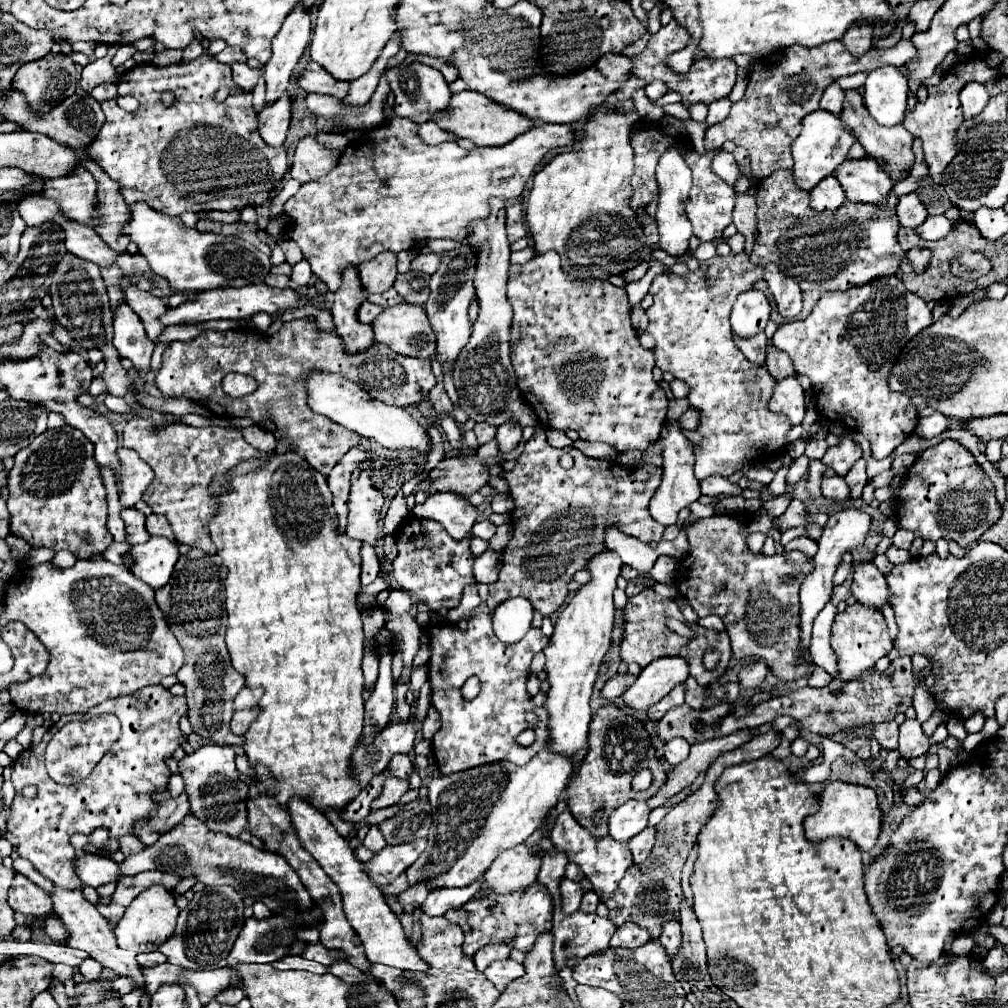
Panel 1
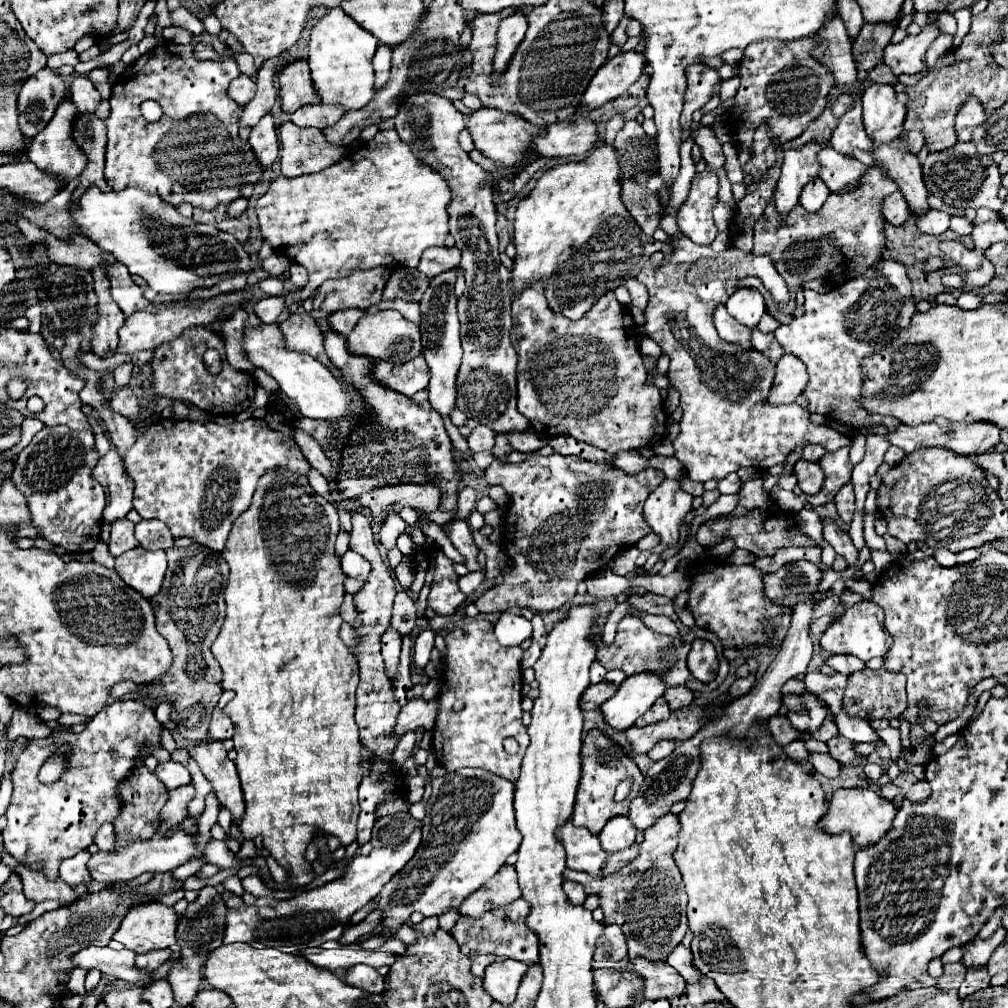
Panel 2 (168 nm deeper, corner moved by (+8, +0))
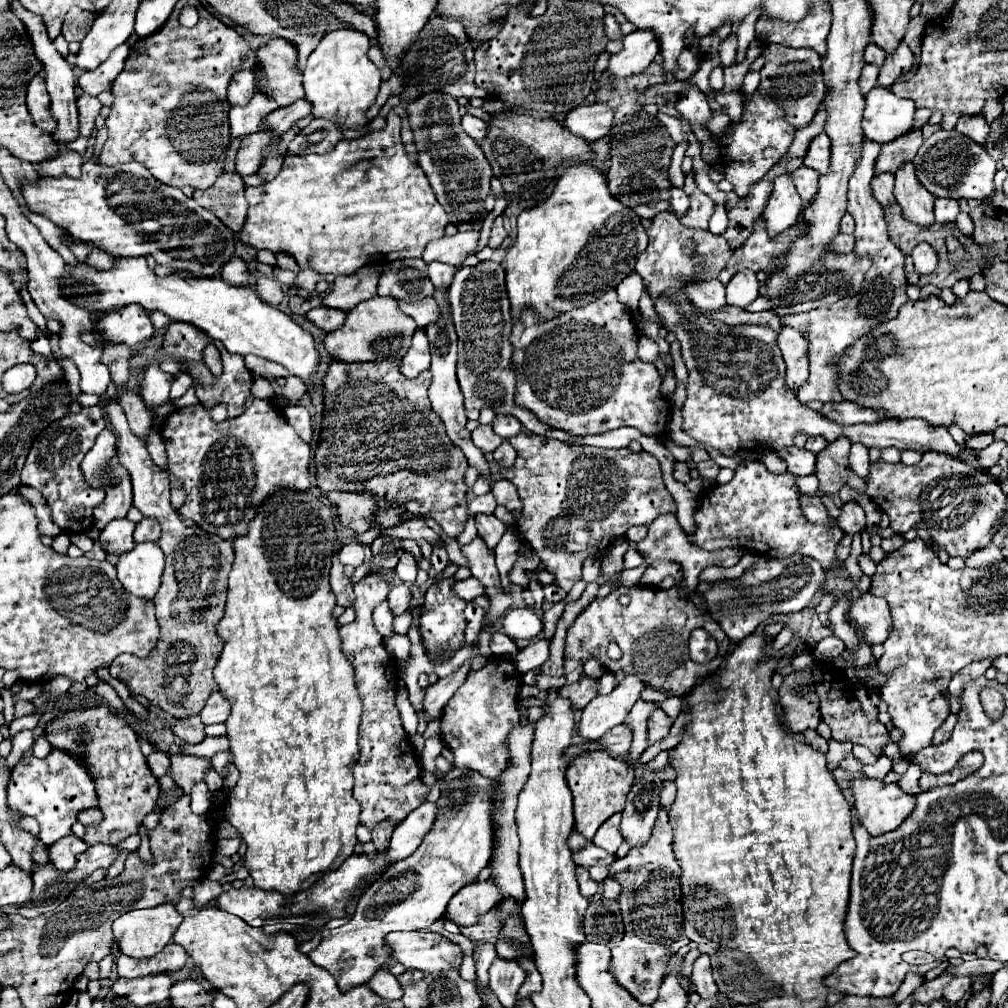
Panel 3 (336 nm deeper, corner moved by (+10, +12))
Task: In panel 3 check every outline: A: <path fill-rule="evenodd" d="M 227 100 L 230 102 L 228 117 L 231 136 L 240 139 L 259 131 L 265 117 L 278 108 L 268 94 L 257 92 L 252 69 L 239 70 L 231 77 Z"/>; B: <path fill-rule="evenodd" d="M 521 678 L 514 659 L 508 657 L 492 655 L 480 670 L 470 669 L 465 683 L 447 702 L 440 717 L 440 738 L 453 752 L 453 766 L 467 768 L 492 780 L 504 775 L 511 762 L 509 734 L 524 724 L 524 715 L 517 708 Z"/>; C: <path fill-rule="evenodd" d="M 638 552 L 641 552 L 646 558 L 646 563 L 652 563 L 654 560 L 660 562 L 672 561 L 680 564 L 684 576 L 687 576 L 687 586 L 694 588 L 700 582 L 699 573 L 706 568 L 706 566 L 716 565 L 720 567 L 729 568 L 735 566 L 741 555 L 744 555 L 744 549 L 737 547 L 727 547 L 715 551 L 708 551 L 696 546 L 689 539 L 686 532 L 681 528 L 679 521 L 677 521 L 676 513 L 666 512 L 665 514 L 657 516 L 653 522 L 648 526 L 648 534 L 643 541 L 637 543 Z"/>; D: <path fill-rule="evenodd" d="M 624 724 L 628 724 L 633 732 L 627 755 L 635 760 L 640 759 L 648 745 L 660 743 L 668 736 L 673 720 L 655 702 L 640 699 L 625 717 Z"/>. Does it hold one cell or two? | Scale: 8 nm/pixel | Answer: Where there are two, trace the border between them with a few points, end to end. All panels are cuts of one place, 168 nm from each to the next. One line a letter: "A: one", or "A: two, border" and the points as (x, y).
A: two, border (257, 92), (244, 104), (230, 105)
B: one
C: one
D: two, border (659, 709), (657, 708), (647, 721), (648, 744)

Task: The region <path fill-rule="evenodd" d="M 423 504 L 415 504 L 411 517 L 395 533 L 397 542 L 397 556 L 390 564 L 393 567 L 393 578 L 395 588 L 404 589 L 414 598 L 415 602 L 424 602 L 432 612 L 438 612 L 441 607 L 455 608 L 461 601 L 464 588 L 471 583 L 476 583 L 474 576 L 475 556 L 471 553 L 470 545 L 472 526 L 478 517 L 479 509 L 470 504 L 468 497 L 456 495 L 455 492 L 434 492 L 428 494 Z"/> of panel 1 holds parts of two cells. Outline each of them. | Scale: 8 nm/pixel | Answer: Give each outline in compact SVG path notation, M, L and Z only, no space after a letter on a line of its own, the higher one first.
M434 492L428 494L423 504L415 504L412 516L436 520L454 540L468 536L478 517L479 509L470 504L468 497L455 492Z
M408 517L395 533L397 556L390 564L393 567L395 588L404 589L415 602L424 602L432 612L441 607L455 608L461 601L464 588L476 583L474 576L475 556L471 553L472 534L454 540L436 520Z

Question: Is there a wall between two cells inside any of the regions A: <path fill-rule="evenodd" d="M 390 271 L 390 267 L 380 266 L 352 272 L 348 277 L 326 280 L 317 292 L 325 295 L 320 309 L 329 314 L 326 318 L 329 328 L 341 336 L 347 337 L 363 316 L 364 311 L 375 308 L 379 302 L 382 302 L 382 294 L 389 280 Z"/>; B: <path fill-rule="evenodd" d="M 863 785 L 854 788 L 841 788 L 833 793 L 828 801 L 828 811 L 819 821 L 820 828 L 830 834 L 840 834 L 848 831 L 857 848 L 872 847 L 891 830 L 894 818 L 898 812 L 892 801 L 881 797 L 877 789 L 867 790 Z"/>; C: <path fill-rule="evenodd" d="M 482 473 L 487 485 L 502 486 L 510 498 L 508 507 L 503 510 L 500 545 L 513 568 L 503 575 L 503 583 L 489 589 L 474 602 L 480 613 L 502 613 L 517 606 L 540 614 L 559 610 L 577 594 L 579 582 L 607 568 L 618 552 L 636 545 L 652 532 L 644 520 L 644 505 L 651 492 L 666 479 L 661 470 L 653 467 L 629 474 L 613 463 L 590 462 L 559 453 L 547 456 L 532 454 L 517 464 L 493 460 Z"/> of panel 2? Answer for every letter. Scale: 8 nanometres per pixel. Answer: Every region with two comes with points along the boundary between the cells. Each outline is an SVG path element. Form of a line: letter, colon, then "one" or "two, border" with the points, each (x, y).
A: two, border (364, 310), (349, 307), (329, 314)
B: one
C: one

